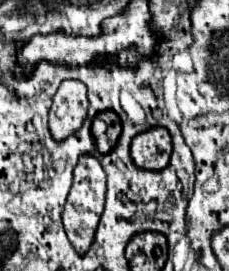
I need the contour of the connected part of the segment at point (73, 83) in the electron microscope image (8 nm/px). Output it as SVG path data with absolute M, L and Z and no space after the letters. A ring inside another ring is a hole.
M63 80L49 110L49 128L53 138L61 140L77 132L87 118L87 108L89 102L85 84L79 80Z

